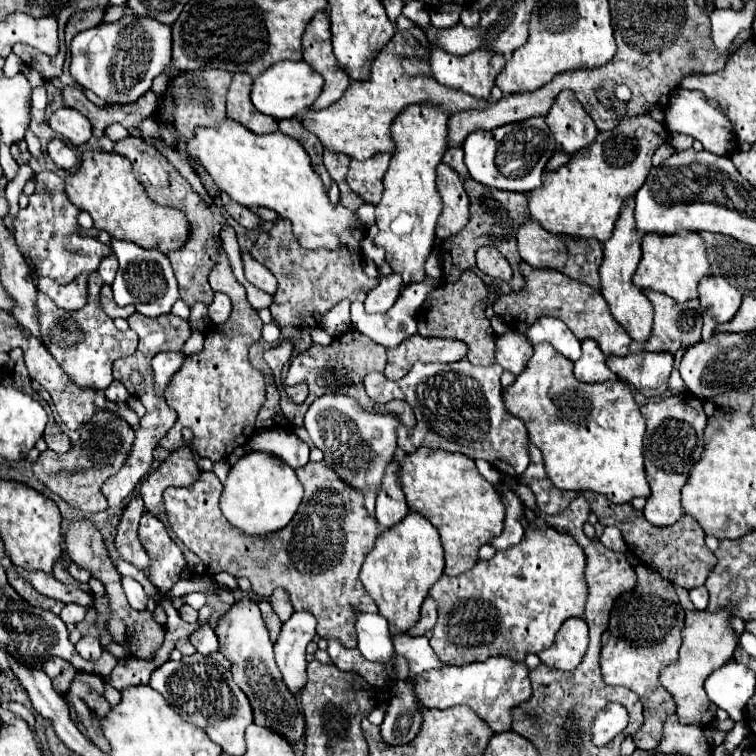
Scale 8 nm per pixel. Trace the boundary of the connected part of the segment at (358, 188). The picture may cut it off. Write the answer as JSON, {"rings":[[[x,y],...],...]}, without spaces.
{"rings":[[[381,152],[363,162],[351,160],[347,184],[355,194],[359,194],[369,204],[379,204],[379,200],[381,200],[381,192],[383,192],[381,180],[387,172],[389,158],[391,156],[387,152]]]}

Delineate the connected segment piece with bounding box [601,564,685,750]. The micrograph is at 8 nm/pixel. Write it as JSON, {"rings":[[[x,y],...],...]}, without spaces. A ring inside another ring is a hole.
{"rings":[[[637,566],[637,588],[619,596],[613,610],[609,628],[601,640],[601,672],[609,686],[623,686],[635,692],[643,704],[643,726],[635,732],[635,744],[641,750],[653,750],[659,746],[663,734],[663,722],[675,714],[675,702],[669,692],[659,684],[659,672],[667,664],[675,662],[681,648],[681,630],[685,626],[685,612],[679,604],[675,588],[659,572]]]}

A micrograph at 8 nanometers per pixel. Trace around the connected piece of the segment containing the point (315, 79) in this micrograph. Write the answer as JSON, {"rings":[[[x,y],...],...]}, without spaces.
{"rings":[[[285,60],[285,62],[273,64],[271,68],[267,68],[267,72],[257,76],[257,80],[253,82],[251,100],[259,112],[269,114],[275,120],[287,120],[287,118],[295,118],[299,112],[311,108],[313,102],[319,98],[321,90],[323,90],[323,76],[319,72],[315,72],[303,60],[301,62]]]}

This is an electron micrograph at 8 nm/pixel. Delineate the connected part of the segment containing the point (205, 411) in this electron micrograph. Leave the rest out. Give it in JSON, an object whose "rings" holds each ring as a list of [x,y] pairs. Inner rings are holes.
{"rings":[[[219,244],[219,248],[221,248],[219,262],[213,268],[213,272],[211,272],[208,280],[213,290],[219,290],[219,292],[223,292],[223,294],[227,294],[231,298],[233,312],[231,312],[231,316],[229,316],[229,320],[225,324],[221,324],[219,328],[213,328],[211,332],[207,332],[203,352],[193,354],[193,356],[187,356],[185,362],[183,362],[183,366],[171,378],[171,382],[169,382],[167,390],[165,390],[165,400],[177,412],[177,422],[165,434],[165,438],[159,440],[159,446],[161,448],[173,452],[173,450],[177,450],[177,448],[183,446],[181,430],[183,428],[189,428],[193,432],[193,436],[195,436],[193,438],[193,450],[195,450],[195,454],[199,454],[203,458],[209,458],[213,462],[223,460],[229,452],[233,452],[235,446],[243,446],[255,434],[255,418],[257,418],[257,412],[259,412],[259,408],[263,406],[263,400],[265,400],[265,378],[263,378],[263,374],[259,370],[255,370],[249,364],[249,358],[247,358],[249,346],[261,338],[261,326],[263,326],[263,322],[257,316],[257,312],[251,308],[251,304],[247,302],[245,288],[235,280],[231,266],[229,266],[229,260],[227,260],[221,244]]]}

